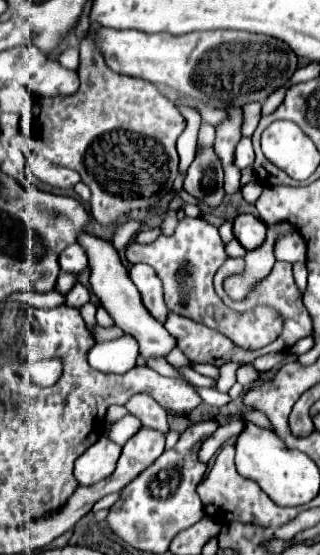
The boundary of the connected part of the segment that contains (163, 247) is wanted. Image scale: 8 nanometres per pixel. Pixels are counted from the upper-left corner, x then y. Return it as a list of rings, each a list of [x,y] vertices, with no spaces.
[[[183,218],[173,236],[159,236],[153,244],[141,246],[131,242],[127,246],[127,260],[131,264],[145,262],[155,268],[157,276],[165,288],[165,304],[169,312],[201,322],[227,338],[231,338],[237,346],[255,350],[271,344],[283,328],[283,320],[279,313],[269,306],[257,306],[254,309],[239,313],[223,304],[223,300],[215,294],[213,276],[227,260],[225,244],[219,236],[219,230],[203,218]]]

